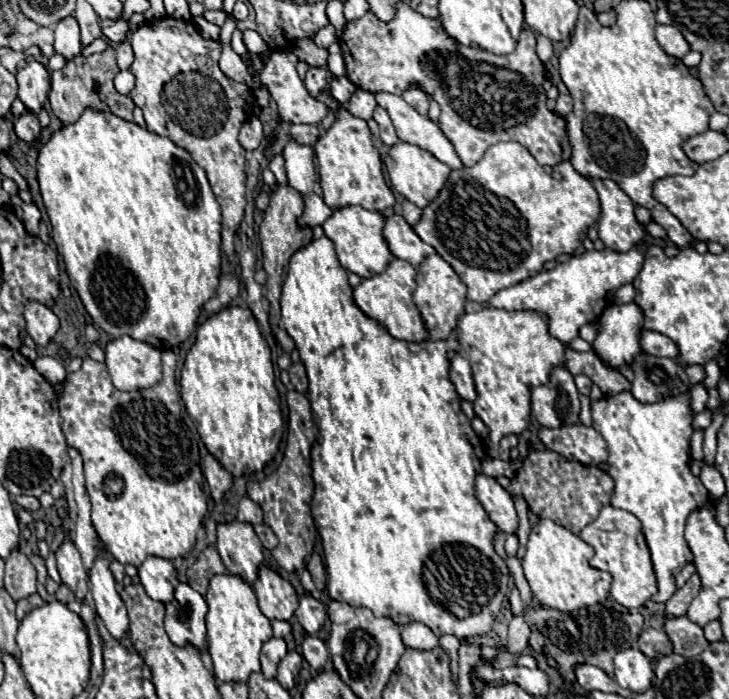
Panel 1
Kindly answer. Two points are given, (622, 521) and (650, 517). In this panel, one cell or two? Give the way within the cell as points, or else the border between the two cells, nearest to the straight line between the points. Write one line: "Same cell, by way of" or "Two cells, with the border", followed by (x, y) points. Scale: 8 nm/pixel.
Two cells, with the border (610, 505), (631, 512), (641, 521), (643, 536), (650, 550), (651, 562), (653, 563), (658, 584), (658, 592), (651, 598)

